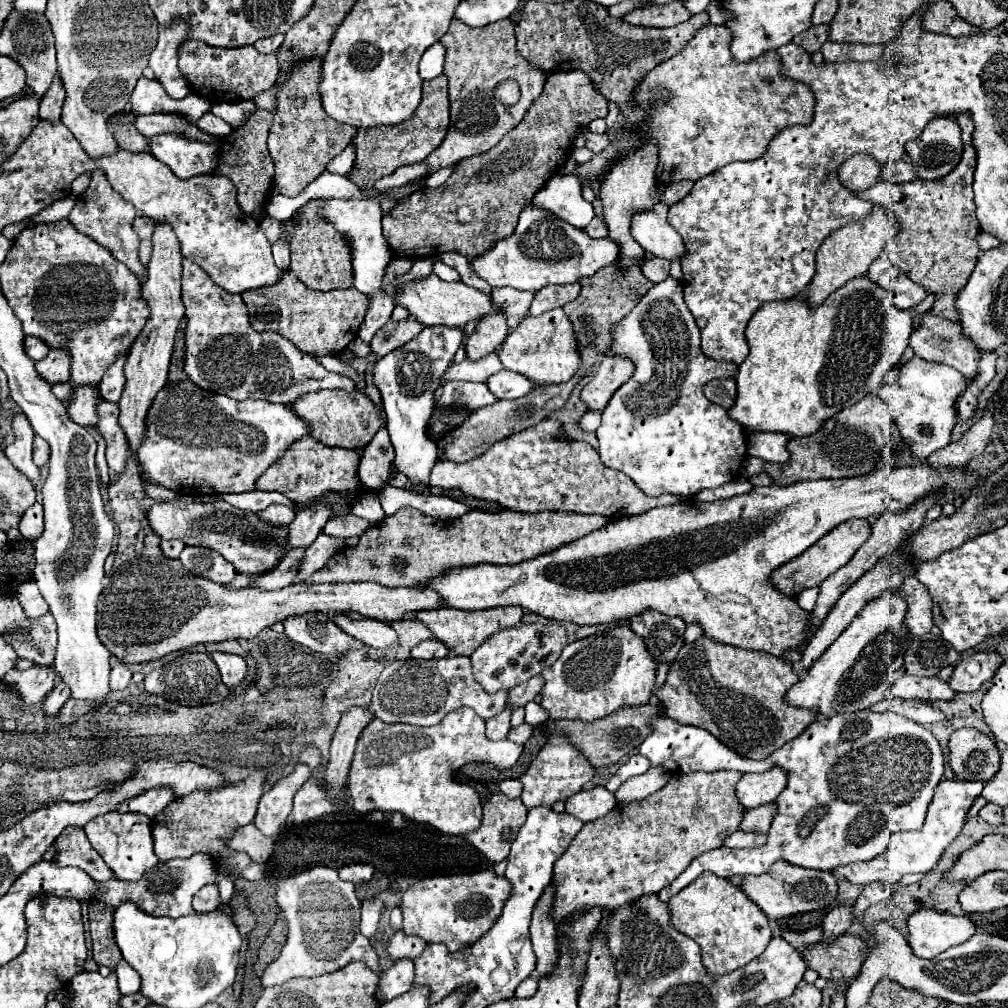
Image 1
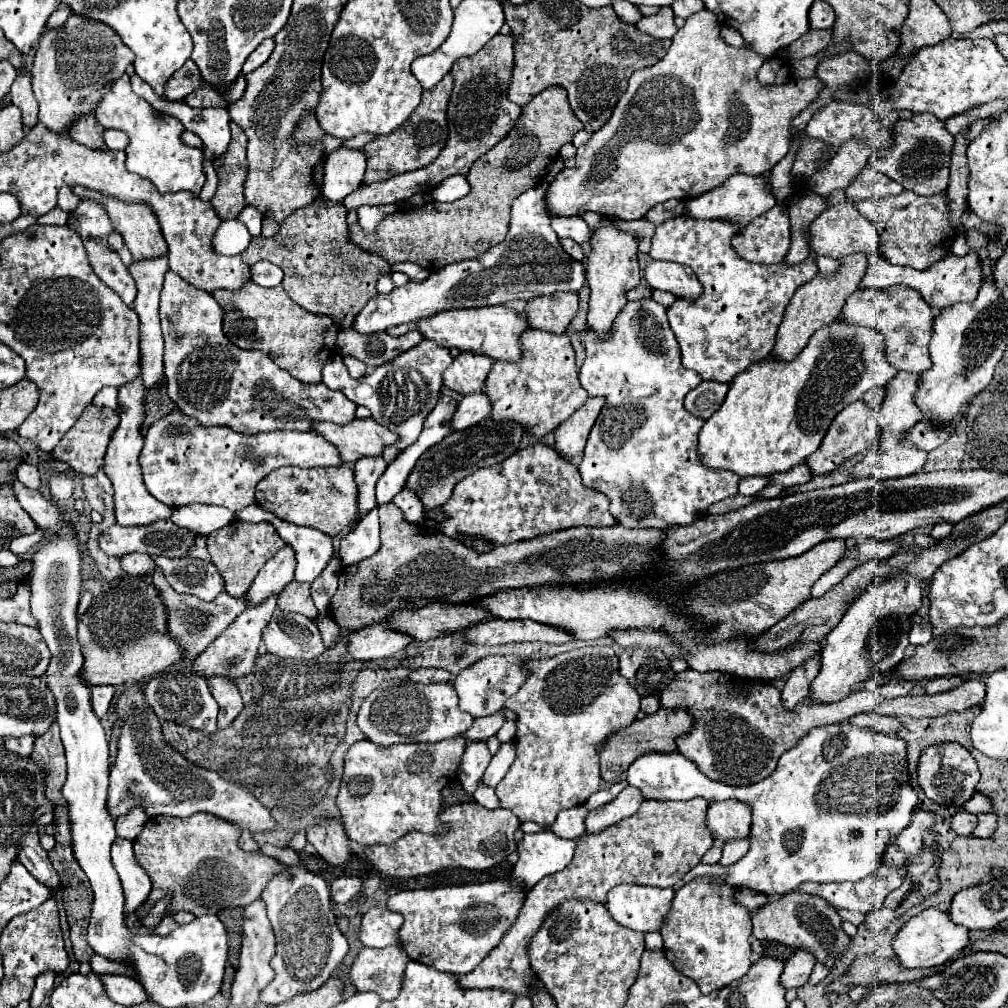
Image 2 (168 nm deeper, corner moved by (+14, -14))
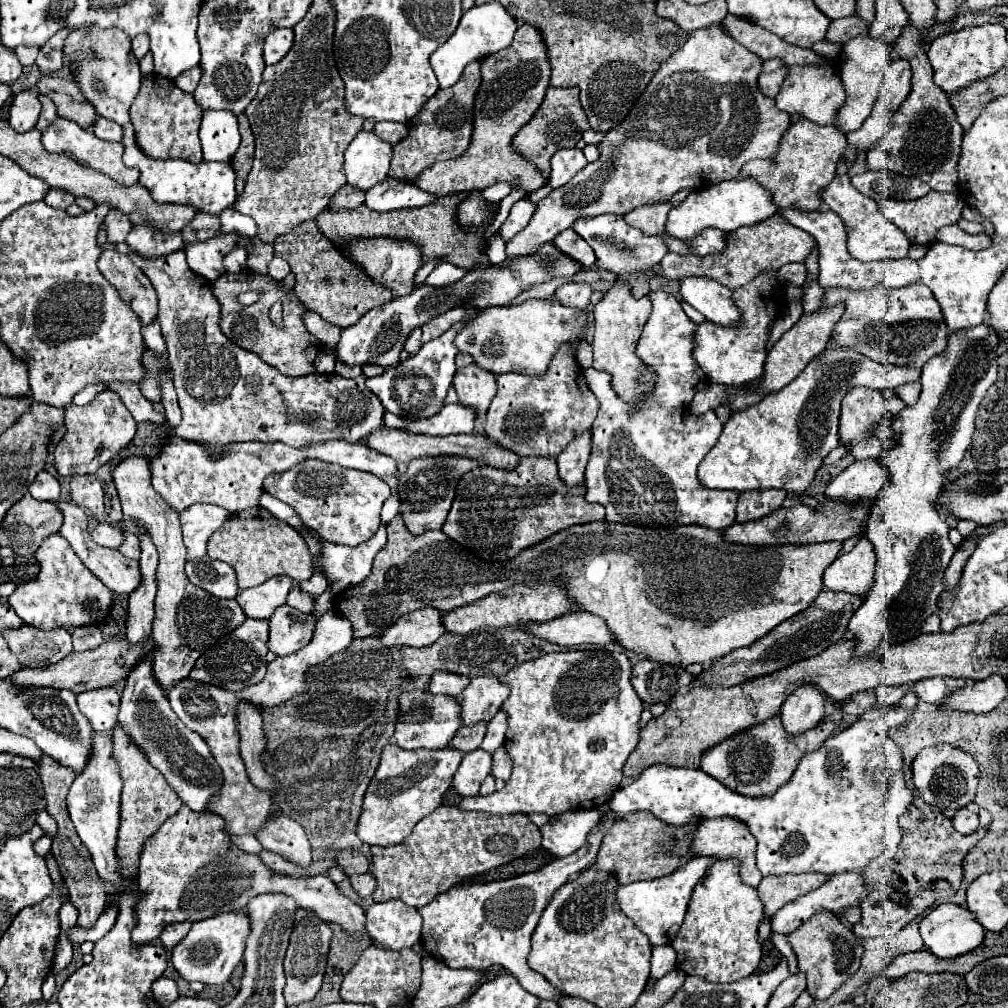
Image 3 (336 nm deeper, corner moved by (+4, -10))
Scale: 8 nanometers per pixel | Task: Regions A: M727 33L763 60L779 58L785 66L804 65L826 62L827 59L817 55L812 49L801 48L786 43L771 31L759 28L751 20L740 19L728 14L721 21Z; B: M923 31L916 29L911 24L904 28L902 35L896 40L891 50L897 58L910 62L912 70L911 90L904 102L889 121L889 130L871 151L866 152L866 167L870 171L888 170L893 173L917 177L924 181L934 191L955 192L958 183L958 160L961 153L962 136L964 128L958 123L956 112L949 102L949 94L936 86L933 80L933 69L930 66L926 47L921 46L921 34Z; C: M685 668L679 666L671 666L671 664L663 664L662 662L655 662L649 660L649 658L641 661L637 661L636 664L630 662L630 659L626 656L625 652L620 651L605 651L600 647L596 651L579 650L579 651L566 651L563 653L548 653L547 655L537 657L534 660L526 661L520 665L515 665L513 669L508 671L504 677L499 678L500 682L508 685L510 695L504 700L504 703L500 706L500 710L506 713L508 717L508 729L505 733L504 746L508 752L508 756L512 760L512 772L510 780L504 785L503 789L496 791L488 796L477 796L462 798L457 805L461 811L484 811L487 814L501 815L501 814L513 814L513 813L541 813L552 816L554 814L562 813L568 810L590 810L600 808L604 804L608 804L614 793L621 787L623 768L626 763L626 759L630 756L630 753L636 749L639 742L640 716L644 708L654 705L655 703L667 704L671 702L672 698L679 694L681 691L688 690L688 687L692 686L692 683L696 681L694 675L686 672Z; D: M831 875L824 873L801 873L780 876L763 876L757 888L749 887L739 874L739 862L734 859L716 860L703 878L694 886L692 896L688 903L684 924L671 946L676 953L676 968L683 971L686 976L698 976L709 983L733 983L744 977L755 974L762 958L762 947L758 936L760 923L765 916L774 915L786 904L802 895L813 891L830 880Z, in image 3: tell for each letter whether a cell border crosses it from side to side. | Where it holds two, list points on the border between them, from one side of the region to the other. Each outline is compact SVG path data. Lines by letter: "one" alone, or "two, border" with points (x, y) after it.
A: one
B: one
C: two, border (633, 664), (629, 681), (637, 696), (647, 706)
D: two, border (757, 888), (757, 895), (762, 903), (762, 912), (765, 915)

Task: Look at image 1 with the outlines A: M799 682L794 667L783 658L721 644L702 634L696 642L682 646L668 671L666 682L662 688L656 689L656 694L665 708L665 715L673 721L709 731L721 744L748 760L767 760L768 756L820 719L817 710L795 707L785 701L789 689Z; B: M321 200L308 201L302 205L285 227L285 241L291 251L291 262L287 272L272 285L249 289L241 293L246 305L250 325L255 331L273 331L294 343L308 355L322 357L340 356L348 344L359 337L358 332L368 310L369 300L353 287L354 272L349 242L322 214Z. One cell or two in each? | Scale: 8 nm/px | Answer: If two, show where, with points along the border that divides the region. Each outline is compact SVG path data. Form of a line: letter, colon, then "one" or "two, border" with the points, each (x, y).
A: one
B: two, border (289, 270), (303, 284), (315, 290), (325, 291), (333, 288), (352, 287)

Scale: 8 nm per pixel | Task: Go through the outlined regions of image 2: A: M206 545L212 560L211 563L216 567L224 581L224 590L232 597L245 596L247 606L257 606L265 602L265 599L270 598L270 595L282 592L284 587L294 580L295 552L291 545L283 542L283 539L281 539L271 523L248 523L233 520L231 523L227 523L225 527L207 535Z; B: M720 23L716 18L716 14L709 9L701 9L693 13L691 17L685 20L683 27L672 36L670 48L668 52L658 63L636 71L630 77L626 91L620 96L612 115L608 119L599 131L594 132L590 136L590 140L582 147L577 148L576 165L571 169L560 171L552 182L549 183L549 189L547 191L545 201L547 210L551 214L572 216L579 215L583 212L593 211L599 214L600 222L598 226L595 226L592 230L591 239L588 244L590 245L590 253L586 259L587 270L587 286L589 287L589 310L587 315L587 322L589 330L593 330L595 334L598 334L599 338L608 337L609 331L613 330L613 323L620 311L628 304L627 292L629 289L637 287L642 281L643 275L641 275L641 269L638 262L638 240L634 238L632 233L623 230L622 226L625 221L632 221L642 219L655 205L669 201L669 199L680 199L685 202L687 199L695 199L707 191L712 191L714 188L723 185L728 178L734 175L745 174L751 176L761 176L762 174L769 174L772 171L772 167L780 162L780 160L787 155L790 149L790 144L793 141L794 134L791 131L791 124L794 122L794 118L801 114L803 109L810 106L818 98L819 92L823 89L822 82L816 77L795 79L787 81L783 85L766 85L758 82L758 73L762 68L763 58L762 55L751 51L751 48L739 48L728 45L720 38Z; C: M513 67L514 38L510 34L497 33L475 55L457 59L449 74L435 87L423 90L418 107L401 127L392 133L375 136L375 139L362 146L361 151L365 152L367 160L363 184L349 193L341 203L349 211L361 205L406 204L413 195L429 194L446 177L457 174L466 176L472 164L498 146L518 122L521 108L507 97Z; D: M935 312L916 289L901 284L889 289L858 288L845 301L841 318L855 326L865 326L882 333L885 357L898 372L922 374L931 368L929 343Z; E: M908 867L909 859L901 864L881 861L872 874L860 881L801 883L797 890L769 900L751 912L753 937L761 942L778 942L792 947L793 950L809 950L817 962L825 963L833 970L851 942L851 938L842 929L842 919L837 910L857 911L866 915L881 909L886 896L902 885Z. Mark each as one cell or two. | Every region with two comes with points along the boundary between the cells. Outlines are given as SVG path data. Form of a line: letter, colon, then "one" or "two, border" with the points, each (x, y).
A: two, border (284, 543), (259, 569), (245, 595)
B: two, border (599, 214), (616, 214), (625, 220)
C: two, border (449, 73), (452, 88), (445, 111), (447, 138), (437, 157), (415, 170), (363, 184)
D: one
E: two, border (798, 890), (818, 894), (836, 910)

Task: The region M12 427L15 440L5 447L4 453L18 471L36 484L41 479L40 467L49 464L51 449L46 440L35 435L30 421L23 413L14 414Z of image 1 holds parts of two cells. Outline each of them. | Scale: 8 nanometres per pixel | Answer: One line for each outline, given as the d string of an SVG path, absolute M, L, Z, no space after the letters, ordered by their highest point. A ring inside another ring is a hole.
M21 412L14 414L12 427L15 440L5 447L4 453L18 471L21 471L29 481L36 484L41 479L41 471L33 463L34 430L28 418Z
M35 435L33 439L33 463L35 463L38 468L45 464L48 465L50 455L51 449L49 449L47 441Z

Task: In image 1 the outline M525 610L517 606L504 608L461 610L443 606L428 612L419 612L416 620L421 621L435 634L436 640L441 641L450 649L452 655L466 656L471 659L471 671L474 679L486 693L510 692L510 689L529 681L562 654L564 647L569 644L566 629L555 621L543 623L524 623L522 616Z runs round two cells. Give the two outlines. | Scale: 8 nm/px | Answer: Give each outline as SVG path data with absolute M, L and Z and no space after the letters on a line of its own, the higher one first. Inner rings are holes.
M443 606L440 609L419 612L416 620L428 626L432 634L435 634L436 640L444 643L452 655L469 657L479 645L492 638L492 635L521 624L524 613L525 610L517 606L472 611Z
M555 621L546 624L521 622L502 629L474 650L469 656L472 675L486 693L510 692L556 662L568 644L566 629Z

